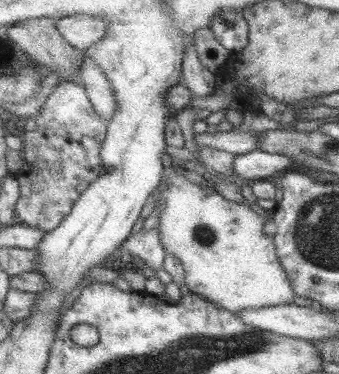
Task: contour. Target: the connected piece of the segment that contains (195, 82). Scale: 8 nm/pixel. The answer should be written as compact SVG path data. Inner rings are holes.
M187 46L181 60L182 86L189 89L195 98L205 98L216 88L215 76L200 64L195 48Z

